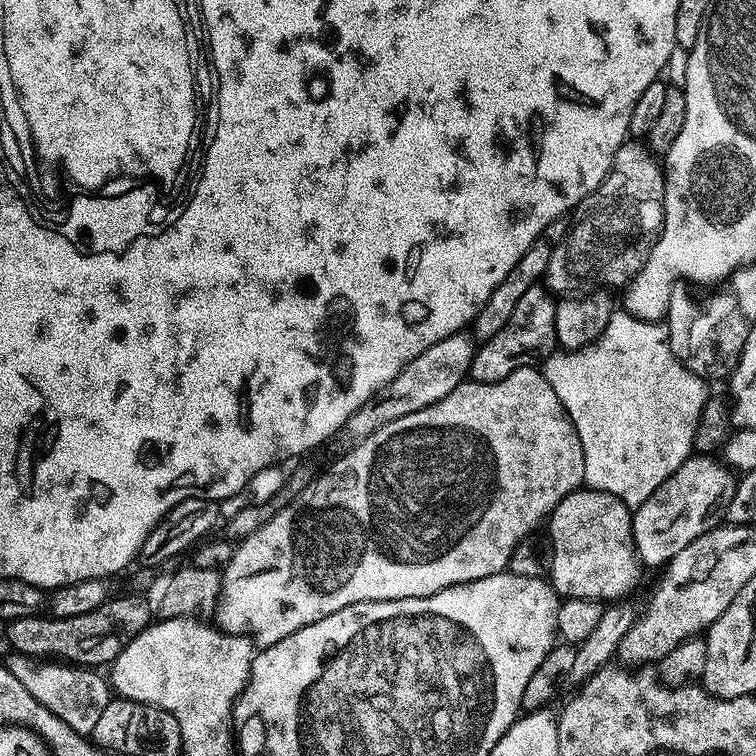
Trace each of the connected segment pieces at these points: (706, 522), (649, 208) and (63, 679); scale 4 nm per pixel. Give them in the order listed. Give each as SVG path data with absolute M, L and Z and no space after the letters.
M693 454L689 456L646 502L635 508L632 514L632 537L636 558L645 569L661 569L694 538L706 534L711 528L719 528L725 519L730 502L734 498L737 477L724 467L715 455Z
M625 142L616 151L608 176L574 209L576 224L569 227L563 240L553 247L544 280L549 293L560 298L576 298L597 290L623 289L640 273L650 250L664 227L664 170L653 153L640 142Z
M9 651L8 657L3 657L2 662L38 698L46 710L58 714L66 726L73 730L78 730L81 734L90 734L94 730L94 725L98 722L98 717L102 715L102 710L106 710L110 699L110 684L107 679L99 676L99 671L88 666L73 666L67 662L37 662L33 657L24 656L20 652Z

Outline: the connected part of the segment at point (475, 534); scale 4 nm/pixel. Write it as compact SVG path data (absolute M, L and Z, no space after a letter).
M536 366L514 370L514 374L493 384L459 384L450 390L450 394L446 394L446 398L434 402L434 406L426 406L426 410L414 410L414 414L406 414L382 426L353 448L356 449L337 462L333 472L310 481L285 508L277 507L261 528L235 545L230 562L222 569L222 593L214 613L215 623L223 631L251 637L260 648L269 648L282 642L282 638L290 638L294 630L302 630L302 626L310 626L318 622L318 618L326 618L326 614L334 614L334 610L342 610L351 604L433 596L455 584L490 578L505 571L508 559L514 554L514 546L533 535L537 531L536 527L539 524L541 527L547 521L566 494L575 492L584 484L586 470L586 458L582 454L578 430L574 430L562 402L558 402L554 386L546 382L543 371Z

